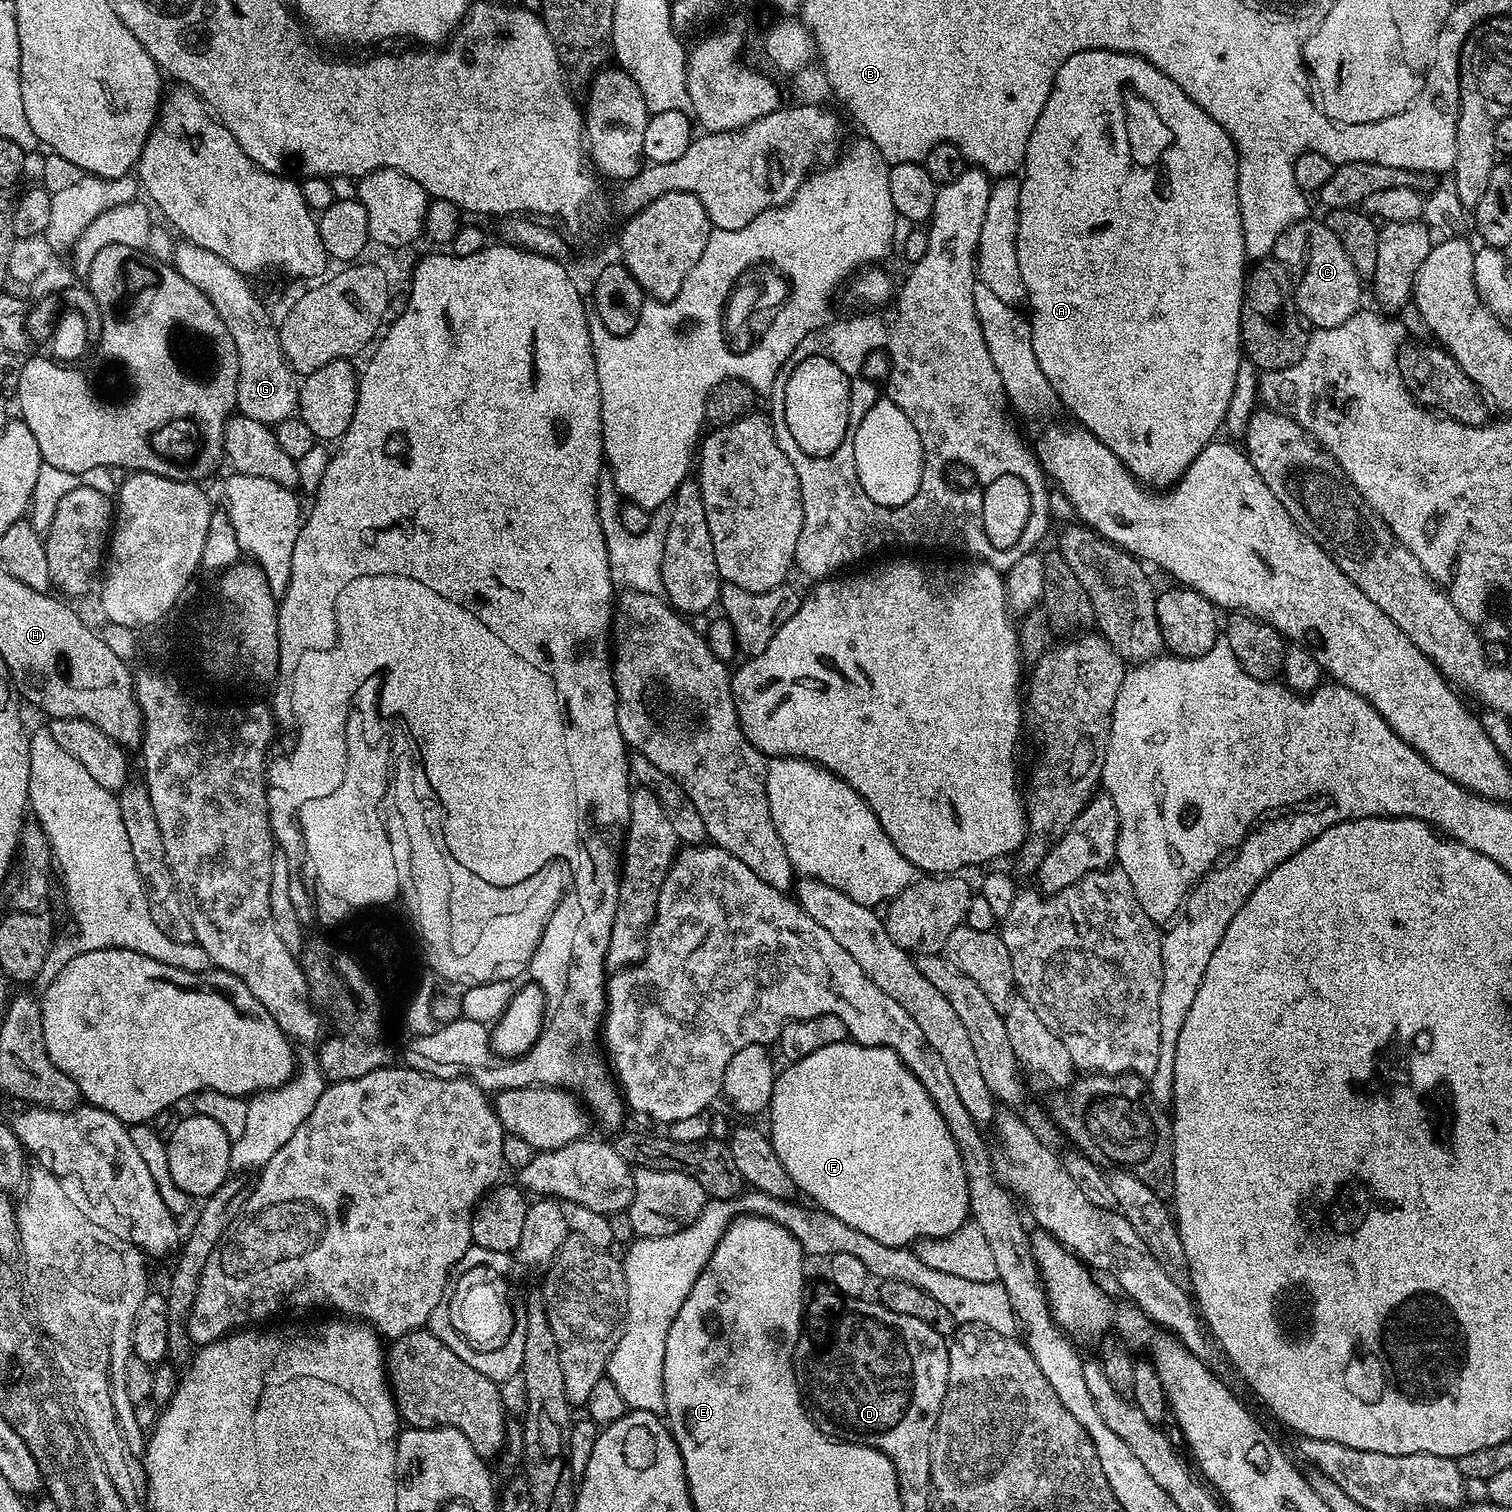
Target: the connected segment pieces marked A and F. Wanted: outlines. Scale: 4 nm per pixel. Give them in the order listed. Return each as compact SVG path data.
M1095 48L1095 49L1094 49L1094 50L1082 50L1082 51L1081 51L1081 52L1076 52L1076 53L1074 53L1074 54L1073 54L1073 56L1071 56L1071 57L1070 57L1070 58L1066 58L1066 62L1062 62L1062 66L1061 66L1061 67L1060 67L1060 69L1059 69L1059 70L1058 70L1058 74L1057 74L1057 75L1056 75L1056 77L1055 77L1055 78L1054 78L1054 86L1053 86L1053 87L1052 87L1052 89L1051 89L1051 90L1050 90L1050 98L1046 98L1046 106L1042 106L1042 114L1038 114L1038 122L1037 122L1037 123L1036 123L1036 125L1035 125L1035 126L1034 126L1034 130L1033 130L1033 131L1032 131L1032 133L1031 133L1031 134L1030 134L1030 138L1029 138L1029 139L1028 139L1028 145L1027 145L1027 146L1026 146L1026 154L1025 154L1025 155L1024 155L1024 163L1023 163L1023 165L1022 165L1022 179L1021 179L1021 180L1020 180L1020 213L1019 213L1019 214L1018 214L1018 238L1017 238L1017 239L1016 239L1016 253L1017 253L1017 254L1018 254L1018 270L1019 270L1019 271L1020 271L1020 273L1021 273L1021 274L1022 274L1022 282L1026 282L1026 290L1027 290L1027 291L1028 291L1028 299L1027 299L1027 301L1026 301L1026 304L1027 304L1027 307L1029 307L1029 306L1030 306L1030 307L1032 307L1032 316L1031 316L1031 315L1030 315L1030 323L1031 323L1031 326L1032 326L1032 341L1033 341L1033 342L1034 342L1034 354L1035 354L1035 355L1036 355L1036 357L1037 357L1037 358L1038 358L1038 366L1042 366L1042 374L1046 374L1046 378L1047 378L1047 379L1048 379L1048 381L1049 381L1049 382L1050 382L1050 386L1051 386L1051 387L1052 387L1052 389L1054 389L1054 390L1055 390L1055 391L1056 391L1056 395L1057 395L1057 397L1058 397L1058 400L1059 400L1059 403L1060 403L1060 404L1061 404L1061 405L1063 405L1063 404L1065 404L1065 406L1066 406L1066 407L1068 407L1068 408L1069 408L1069 410L1070 410L1070 411L1072 411L1072 412L1073 412L1073 414L1074 414L1074 415L1076 415L1076 416L1077 416L1077 418L1078 418L1078 419L1080 419L1080 420L1077 420L1077 421L1078 421L1078 424L1079 424L1079 427L1082 427L1082 428L1084 428L1084 429L1086 429L1086 430L1087 430L1087 432L1093 432L1093 434L1095 434L1095 435L1096 435L1096 436L1097 436L1097 438L1098 438L1098 439L1100 439L1100 441L1101 441L1101 442L1103 442L1103 443L1104 443L1104 445L1106 445L1106 447L1108 447L1108 449L1110 449L1110 451L1111 451L1111 452L1113 452L1113 454L1115 454L1115 456L1116 456L1116 457L1117 457L1117 458L1119 458L1119 460L1121 460L1121 461L1122 461L1122 463L1123 463L1123 464L1125 464L1125 465L1126 465L1126 466L1127 466L1127 467L1128 467L1128 471L1129 471L1129 472L1131 472L1131 473L1132 473L1132 475L1133 475L1133 476L1135 476L1135 477L1136 477L1136 479L1137 479L1137 480L1139 480L1139 481L1140 481L1140 483L1141 483L1141 484L1143 484L1143 485L1145 485L1145 486L1147 486L1147 487L1148 487L1148 488L1149 488L1149 489L1152 489L1152 490L1168 490L1168 489L1171 489L1171 487L1172 487L1172 485L1174 485L1174 484L1176 484L1176 483L1177 483L1177 482L1178 482L1178 481L1180 481L1180 480L1181 480L1181 479L1182 479L1182 477L1184 477L1184 471L1185 471L1185 470L1187 470L1187 469L1188 469L1188 467L1189 467L1189 466L1191 466L1191 465L1192 465L1192 463L1193 463L1193 462L1194 462L1194 458L1198 458L1198 454L1199 454L1199 453L1200 453L1200 452L1201 452L1201 451L1202 451L1202 449L1204 449L1204 448L1205 448L1205 447L1206 447L1206 446L1207 446L1207 445L1208 445L1208 444L1211 444L1211 443L1213 443L1213 441L1215 441L1215 440L1216 440L1216 439L1217 439L1217 436L1216 436L1216 431L1218 431L1218 430L1219 430L1219 428L1220 428L1220 427L1222 427L1222 426L1223 426L1223 424L1224 424L1224 419L1226 419L1226 418L1227 418L1227 416L1228 416L1228 407L1230 407L1230 406L1231 406L1231 404L1232 404L1232 395L1234 395L1234 394L1235 394L1235 392L1236 392L1236 375L1238 375L1238 374L1239 374L1239 372L1240 372L1240 360L1241 360L1241 361L1242 361L1242 345L1241 345L1241 343L1240 343L1240 315L1241 315L1241 314L1242 314L1242 302L1243 302L1243 301L1244 301L1244 293L1245 293L1245 291L1246 291L1246 267L1245 267L1245 268L1244 268L1244 264L1245 264L1245 265L1246 265L1246 257L1245 257L1245 255L1244 255L1244 231L1243 231L1243 230L1242 230L1242 214L1241 214L1241 213L1240 213L1240 203L1239 203L1239 202L1238 202L1238 190L1237 190L1237 189L1236 189L1236 162L1237 162L1237 159L1236 159L1236 144L1235 144L1235 142L1234 142L1234 141L1232 141L1232 139L1231 139L1231 138L1230 138L1230 134L1226 134L1226 130L1225 130L1225 129L1224 129L1224 128L1223 128L1223 127L1222 127L1222 125L1220 125L1220 124L1219 124L1219 123L1218 123L1218 122L1214 122L1214 121L1213 121L1213 120L1212 120L1212 119L1211 119L1211 118L1210 118L1210 114L1206 114L1206 110L1202 110L1202 106L1198 106L1198 105L1197 105L1197 104L1195 104L1195 103L1194 103L1194 102L1193 102L1193 100L1192 100L1192 99L1190 99L1190 98L1189 98L1189 96L1188 96L1188 95L1187 95L1187 94L1185 94L1185 93L1184 93L1184 91L1183 91L1183 90L1182 90L1182 86L1178 86L1178 82L1174 82L1174 81L1173 81L1173 80L1171 80L1171 79L1170 79L1170 78L1166 78L1166 74L1165 74L1165 73L1164 73L1164 69L1162 69L1162 68L1158 68L1158 67L1156 67L1156 65L1155 65L1155 63L1153 63L1153 61L1150 61L1150 60L1143 60L1143 58L1142 58L1142 57L1141 57L1141 56L1132 56L1132 55L1131 55L1131 54L1129 54L1129 52L1111 52L1111 51L1110 51L1110 50L1106 50L1106 49L1105 49L1105 48Z
M845 1042L843 1044L835 1044L834 1046L822 1046L822 1050L814 1050L814 1054L810 1054L801 1060L791 1061L788 1068L780 1068L776 1081L774 1082L774 1090L772 1097L766 1109L766 1117L772 1123L770 1127L770 1139L776 1157L782 1162L782 1166L786 1166L786 1174L790 1174L790 1178L795 1182L797 1189L801 1193L805 1192L810 1199L813 1200L813 1205L819 1206L823 1211L829 1212L834 1218L838 1218L842 1222L846 1222L846 1226L854 1226L854 1230L862 1230L862 1234L870 1234L870 1238L878 1238L878 1242L882 1242L886 1246L898 1246L899 1248L907 1248L912 1246L916 1240L937 1240L945 1236L953 1235L959 1228L966 1224L970 1216L968 1206L968 1187L966 1186L966 1170L962 1166L962 1154L958 1152L958 1146L954 1142L954 1134L950 1134L950 1126L946 1126L946 1118L942 1118L942 1114L938 1110L938 1106L934 1106L934 1098L930 1098L930 1094L926 1094L926 1086L922 1086L922 1082L918 1082L918 1078L914 1078L914 1074L910 1074L910 1070L902 1062L902 1058L898 1058L898 1054L894 1054L894 1050L883 1048L882 1046L862 1046L855 1042Z

